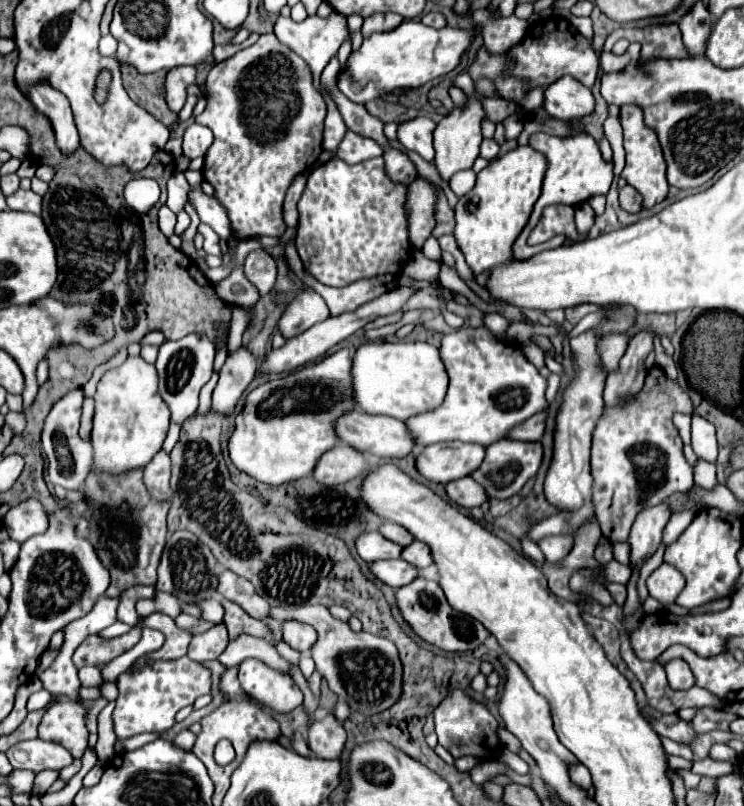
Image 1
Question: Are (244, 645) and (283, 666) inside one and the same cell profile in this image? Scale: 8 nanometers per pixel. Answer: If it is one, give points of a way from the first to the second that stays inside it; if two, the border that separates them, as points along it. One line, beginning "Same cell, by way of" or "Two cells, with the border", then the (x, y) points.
Same cell, by way of (264, 652)

